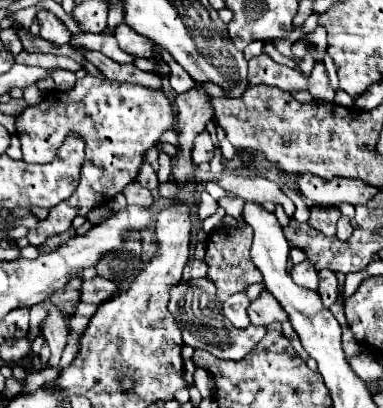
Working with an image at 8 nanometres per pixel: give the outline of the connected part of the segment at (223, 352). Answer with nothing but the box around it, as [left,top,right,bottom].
[167,278,265,360]

